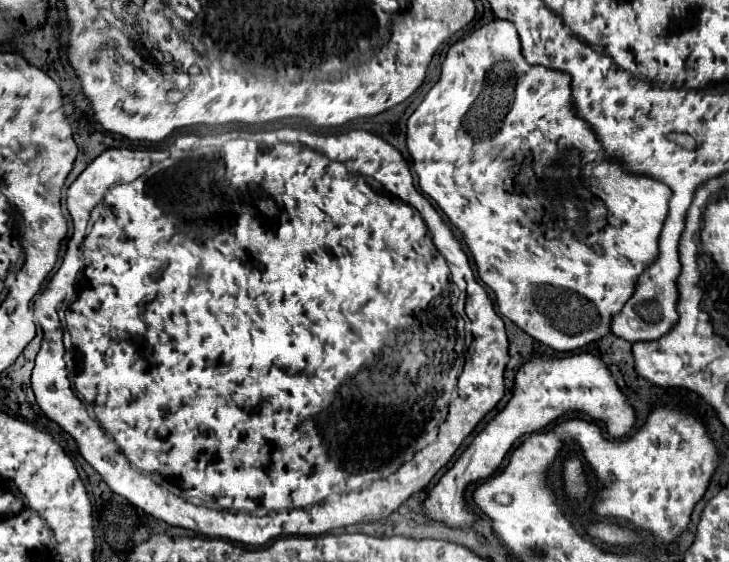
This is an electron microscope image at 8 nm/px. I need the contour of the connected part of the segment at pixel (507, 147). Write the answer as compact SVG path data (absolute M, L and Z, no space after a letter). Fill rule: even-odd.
M492 20L490 24L484 24L482 28L474 30L470 36L454 42L448 48L448 54L442 62L440 80L428 90L428 94L424 96L420 106L408 118L408 132L406 132L406 146L414 160L412 164L414 164L414 172L418 174L420 190L438 204L438 208L446 214L450 224L454 224L454 228L458 228L458 232L462 234L462 240L466 242L466 246L476 262L480 280L488 288L492 288L496 294L498 312L502 316L506 316L508 320L512 320L518 328L522 328L534 340L554 348L556 352L574 352L574 350L610 334L610 322L616 314L620 314L620 308L624 308L624 304L632 296L632 290L636 286L636 280L640 278L640 272L648 270L648 266L652 266L658 258L658 236L660 236L662 228L656 228L656 212L652 212L652 208L668 208L668 200L672 196L672 190L664 182L658 182L658 180L656 180L656 184L628 184L628 180L636 180L636 174L626 172L620 166L620 162L614 164L612 158L606 156L604 146L598 142L598 138L596 138L594 130L588 126L588 122L584 122L582 118L576 116L568 80L570 80L570 76L566 72L550 70L546 66L526 64L526 60L520 52L520 38L518 38L516 26L510 24L508 20ZM599 199L608 206L608 226L592 236L588 235L588 238L584 238L584 240L578 240L576 236L579 237L583 232L580 228L584 229L588 224L586 202L598 202L599 204ZM550 228L558 228L558 230L552 240L546 240L544 234Z

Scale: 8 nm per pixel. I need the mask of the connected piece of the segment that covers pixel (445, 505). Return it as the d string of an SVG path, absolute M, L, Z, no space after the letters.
M574 354L552 362L534 358L524 364L516 374L514 394L506 408L494 420L488 422L488 426L474 438L474 442L458 458L458 462L430 490L424 502L426 514L434 520L446 522L448 526L472 524L476 516L464 504L466 486L476 480L486 480L500 466L506 452L520 436L542 430L552 420L574 410L586 412L594 420L604 420L612 438L622 438L634 426L634 410L628 406L624 394L618 390L612 374L600 358L592 354Z

